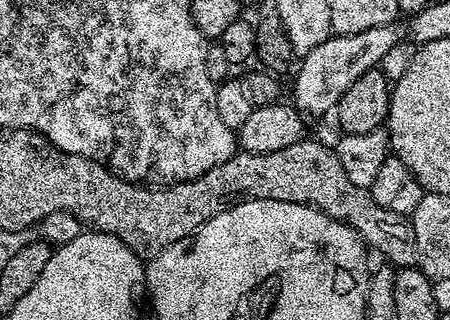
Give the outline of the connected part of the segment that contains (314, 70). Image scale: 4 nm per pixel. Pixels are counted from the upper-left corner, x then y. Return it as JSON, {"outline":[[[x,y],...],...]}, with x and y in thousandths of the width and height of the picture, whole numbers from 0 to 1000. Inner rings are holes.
{"outline":[[[878,78],[842,81],[813,88],[813,100],[731,113],[722,131],[707,138],[707,150],[673,172],[656,222],[658,259],[649,269],[658,341],[678,363],[736,359],[760,313],[769,275],[778,275],[778,263],[787,263],[787,250],[796,250],[804,225],[838,216],[851,197],[858,163],[867,163],[867,150],[893,128],[893,106],[880,91]]]}

